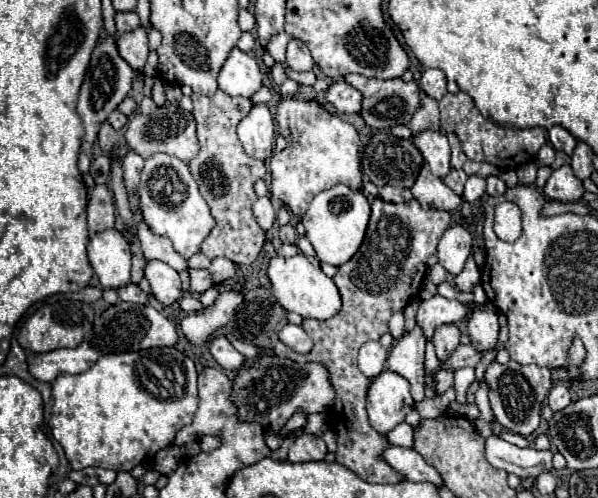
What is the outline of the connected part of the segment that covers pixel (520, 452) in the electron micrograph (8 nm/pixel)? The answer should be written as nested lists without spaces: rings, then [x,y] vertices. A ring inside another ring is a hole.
[[[500,437],[486,439],[486,459],[496,469],[506,469],[522,479],[536,479],[540,473],[552,471],[552,451],[538,451],[534,447],[516,447]]]

